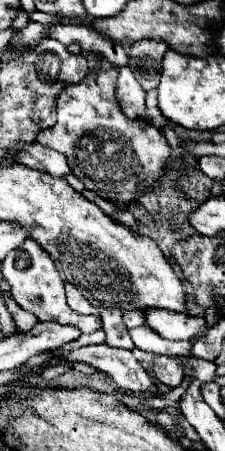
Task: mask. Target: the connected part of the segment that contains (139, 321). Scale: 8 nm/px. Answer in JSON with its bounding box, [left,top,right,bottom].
[123,311,145,329]

